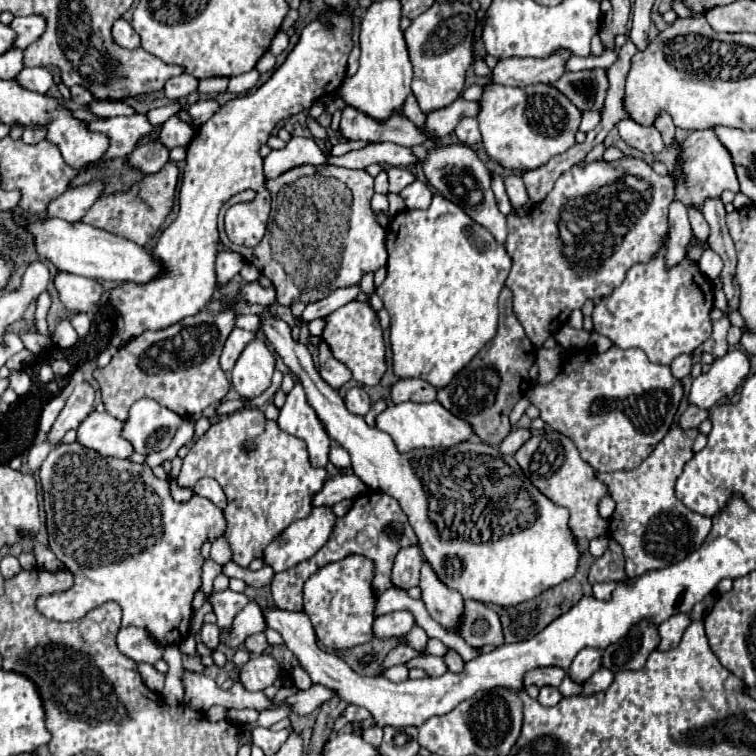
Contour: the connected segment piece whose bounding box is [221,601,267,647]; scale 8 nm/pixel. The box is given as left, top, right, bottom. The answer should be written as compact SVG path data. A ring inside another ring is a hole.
M249 601L245 605L245 609L241 609L233 621L233 631L231 633L221 633L221 641L229 647L239 647L243 645L243 641L249 637L249 635L255 635L255 633L261 633L267 629L267 623L265 623L265 615L259 607L257 601Z

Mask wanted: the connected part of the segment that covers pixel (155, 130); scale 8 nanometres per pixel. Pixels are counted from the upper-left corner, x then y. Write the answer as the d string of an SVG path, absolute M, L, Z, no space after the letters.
M129 115L129 117L111 117L111 119L97 119L97 121L85 121L85 127L89 131L105 133L109 137L109 149L105 151L105 157L101 161L111 161L117 157L127 157L137 141L143 135L157 137L161 127L153 127L145 115Z

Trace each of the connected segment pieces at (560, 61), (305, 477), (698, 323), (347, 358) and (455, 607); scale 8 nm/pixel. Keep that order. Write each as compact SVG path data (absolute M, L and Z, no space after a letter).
M557 51L547 59L505 57L493 67L493 81L499 85L527 87L535 83L553 83L563 75L563 65L571 57L569 51Z
M239 409L217 419L189 449L177 481L181 487L193 487L203 477L213 477L223 487L229 499L223 511L227 519L225 537L231 543L233 561L249 567L293 521L311 513L313 497L325 483L325 469L311 467L305 441L279 429L275 421L265 419L263 411Z
M665 247L649 263L637 263L627 271L625 281L605 299L599 299L593 311L593 331L605 335L619 349L643 349L651 363L669 365L675 357L691 353L711 335L709 311L713 307L713 285L699 271L697 263L691 263L687 257L673 269L665 269Z
M351 301L331 315L325 317L327 327L323 331L323 339L331 347L335 359L345 363L353 371L353 379L361 385L377 385L381 377L387 371L385 361L385 343L383 343L383 331L377 319L377 313L371 309L367 301Z
M423 563L421 567L421 593L423 593L423 603L429 611L429 615L447 631L455 633L457 625L461 625L461 613L463 609L463 597L461 593L445 587L437 575L433 573L429 563Z

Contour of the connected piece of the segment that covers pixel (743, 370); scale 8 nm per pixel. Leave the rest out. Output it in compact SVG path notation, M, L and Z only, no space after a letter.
M729 351L725 357L717 359L707 373L701 373L689 391L689 403L699 409L711 409L719 399L731 395L747 377L749 359L741 351Z

